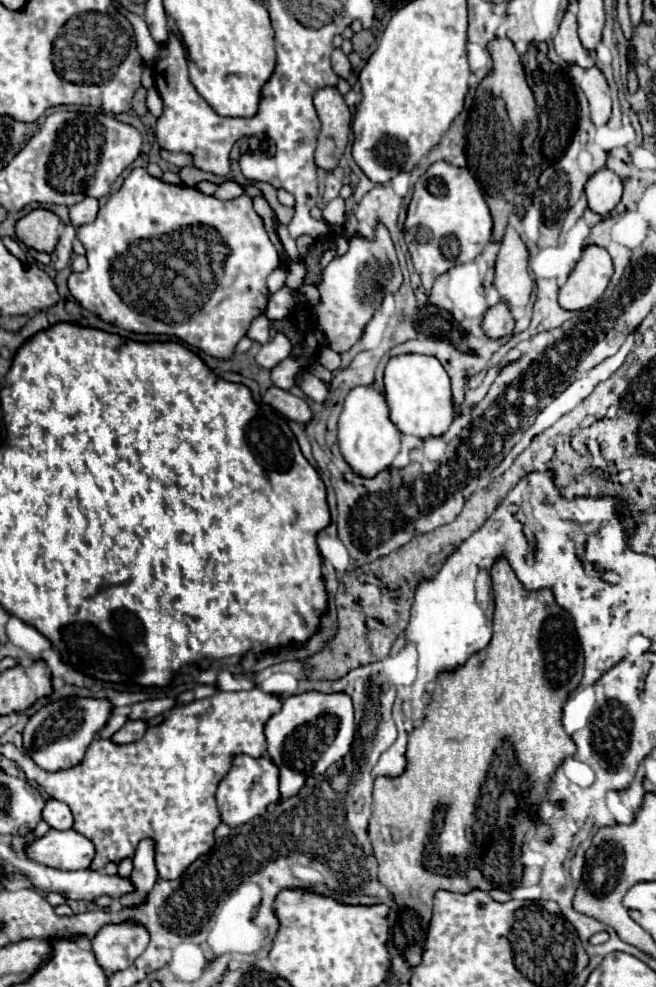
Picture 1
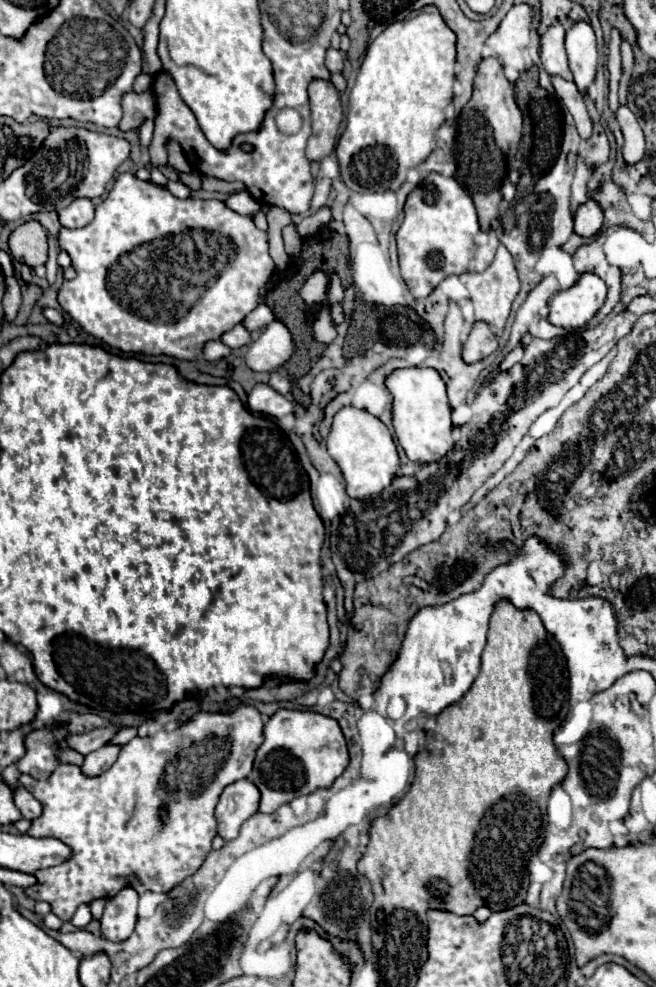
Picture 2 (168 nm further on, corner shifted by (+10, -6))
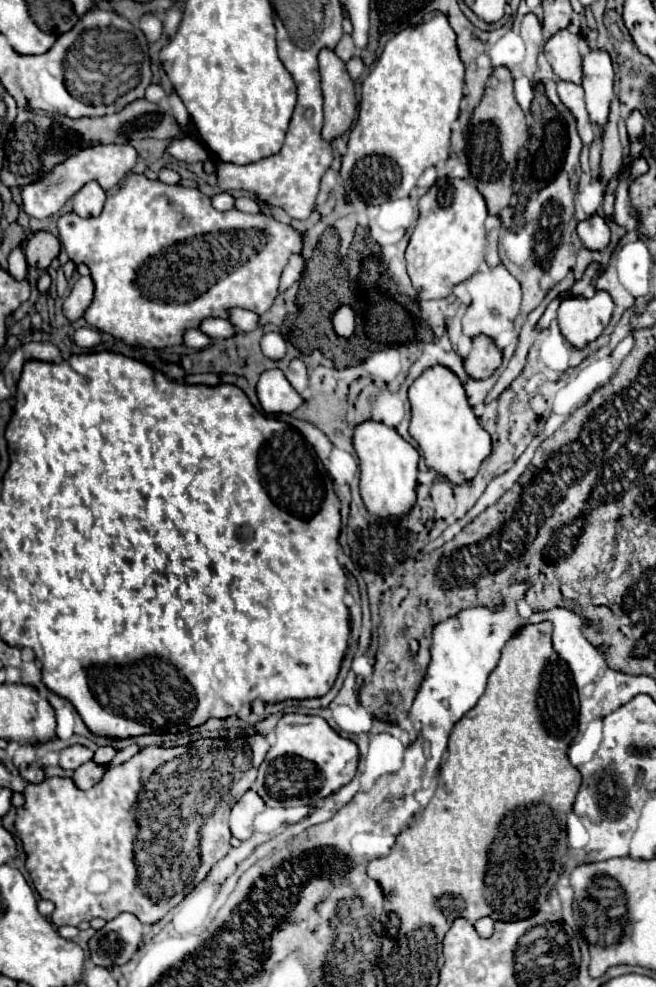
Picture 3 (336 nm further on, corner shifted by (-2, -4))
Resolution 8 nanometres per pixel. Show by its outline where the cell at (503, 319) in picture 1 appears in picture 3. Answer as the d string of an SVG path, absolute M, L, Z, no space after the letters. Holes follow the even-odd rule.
M484 334L474 338L472 352L464 360L466 372L472 378L488 378L502 364L502 350L492 342L492 338L484 338Z

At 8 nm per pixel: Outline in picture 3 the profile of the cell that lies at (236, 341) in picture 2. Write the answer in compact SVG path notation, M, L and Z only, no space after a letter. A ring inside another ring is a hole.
M206 318L200 324L200 330L204 334L208 334L214 340L222 340L222 338L230 338L236 334L236 328L232 326L230 320L222 320L222 318Z

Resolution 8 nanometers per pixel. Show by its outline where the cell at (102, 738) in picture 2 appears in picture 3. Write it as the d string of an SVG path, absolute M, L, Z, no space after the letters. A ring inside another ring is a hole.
M72 744L72 746L62 750L62 754L60 754L60 766L76 770L80 764L92 760L92 756L94 756L94 752L90 748L86 748L82 744Z

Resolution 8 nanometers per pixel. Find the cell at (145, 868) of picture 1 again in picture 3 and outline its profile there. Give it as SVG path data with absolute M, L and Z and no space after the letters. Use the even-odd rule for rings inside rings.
M120 914L96 932L90 944L90 958L98 966L126 964L142 942L142 922L134 914Z

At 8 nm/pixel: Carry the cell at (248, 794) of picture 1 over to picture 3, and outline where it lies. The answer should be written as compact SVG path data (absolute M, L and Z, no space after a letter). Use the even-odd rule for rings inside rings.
M248 790L246 794L242 794L242 798L234 804L234 808L230 812L232 836L238 840L248 840L252 836L252 820L264 808L266 808L264 800L254 790Z

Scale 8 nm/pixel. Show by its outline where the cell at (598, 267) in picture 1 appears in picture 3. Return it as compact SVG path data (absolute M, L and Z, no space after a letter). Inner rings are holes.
M596 290L592 298L566 298L558 308L560 332L572 346L582 348L604 332L612 312L612 296L604 290Z

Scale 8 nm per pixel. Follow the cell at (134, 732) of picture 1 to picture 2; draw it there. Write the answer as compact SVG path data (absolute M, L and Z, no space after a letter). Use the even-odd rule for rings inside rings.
M104 744L100 750L96 750L84 758L84 764L80 766L80 770L84 776L100 776L116 762L118 754L120 754L118 746Z

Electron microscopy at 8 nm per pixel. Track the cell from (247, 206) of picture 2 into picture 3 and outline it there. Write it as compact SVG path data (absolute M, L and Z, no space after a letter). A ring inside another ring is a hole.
M222 192L212 198L212 204L216 210L232 210L234 208L234 196L228 192Z

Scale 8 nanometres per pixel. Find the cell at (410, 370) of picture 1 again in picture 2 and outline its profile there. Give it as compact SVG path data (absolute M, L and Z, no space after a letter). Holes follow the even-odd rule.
M400 368L386 378L386 386L394 396L394 430L400 446L412 462L430 464L442 460L456 448L452 438L454 424L450 420L450 404L446 384L434 368Z

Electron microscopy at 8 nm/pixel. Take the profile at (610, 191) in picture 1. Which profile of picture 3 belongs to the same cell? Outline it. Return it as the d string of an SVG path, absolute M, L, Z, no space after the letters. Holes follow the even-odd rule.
M598 214L582 220L576 228L582 244L590 250L602 250L608 246L610 242L610 228L606 224L606 220Z

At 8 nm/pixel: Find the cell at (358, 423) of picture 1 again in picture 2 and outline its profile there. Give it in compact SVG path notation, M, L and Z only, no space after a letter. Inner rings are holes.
M352 406L342 408L334 416L334 424L328 436L328 452L342 468L350 498L378 496L384 488L390 486L400 466L400 456L388 428L370 412Z

